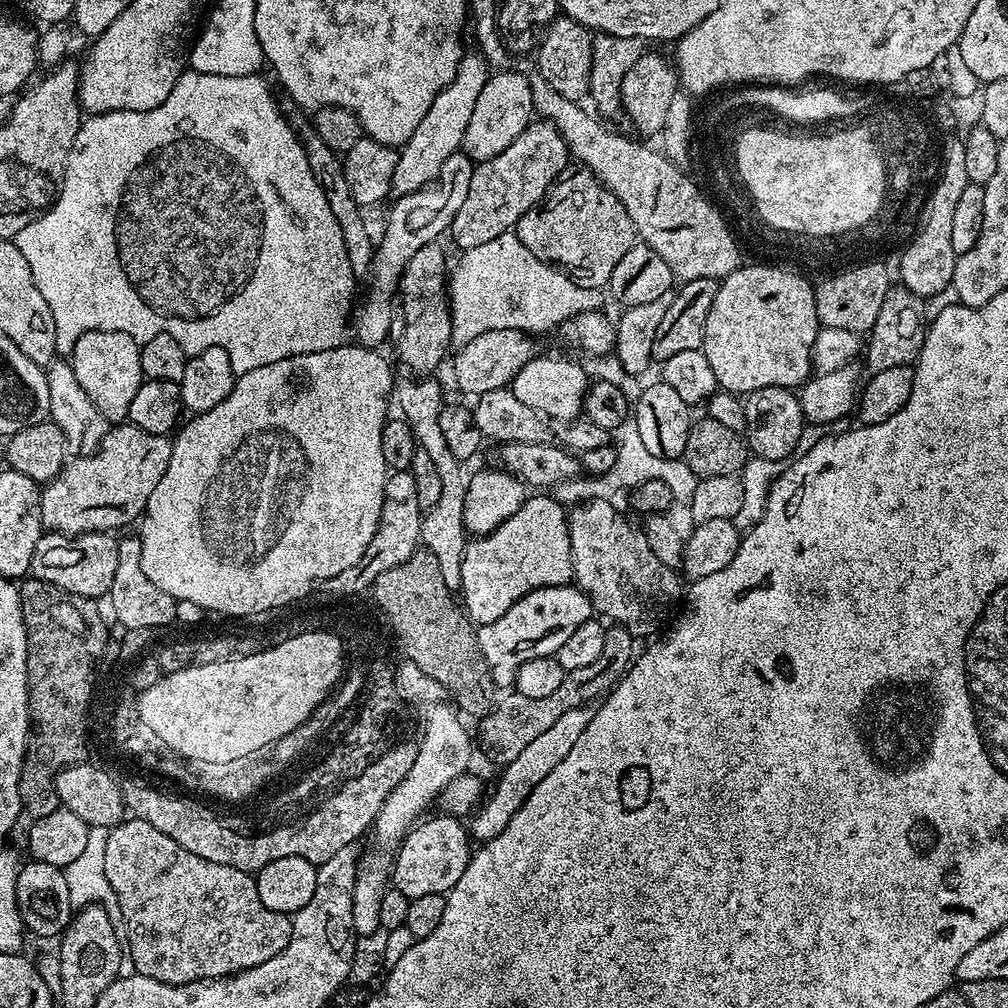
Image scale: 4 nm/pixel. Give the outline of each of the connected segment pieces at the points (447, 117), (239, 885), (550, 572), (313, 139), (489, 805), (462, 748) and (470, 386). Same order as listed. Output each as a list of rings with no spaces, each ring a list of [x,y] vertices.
[[[466,54],[461,60],[454,78],[430,102],[430,110],[418,122],[414,134],[399,149],[391,191],[396,196],[405,196],[422,186],[426,186],[442,170],[446,158],[450,154],[461,151],[466,126],[470,126],[470,114],[474,114],[474,102],[478,102],[478,94],[482,94],[482,86],[486,86],[490,69],[484,57],[479,54]]]
[[[135,818],[121,820],[108,833],[104,861],[106,862],[106,878],[118,898],[120,920],[122,925],[124,924],[125,933],[123,932],[123,935],[126,937],[126,956],[127,959],[128,956],[132,959],[132,964],[136,967],[133,969],[139,975],[149,976],[158,982],[166,982],[167,984],[216,980],[219,976],[234,976],[237,972],[244,972],[248,968],[253,968],[274,958],[274,954],[281,952],[290,942],[292,916],[283,912],[271,912],[262,902],[262,898],[258,898],[258,886],[249,873],[230,866],[218,866],[218,862],[206,862],[206,858],[198,858],[198,854],[190,854],[190,850],[178,846],[178,842],[174,842],[174,838],[166,838],[166,834],[162,834],[162,830],[154,830],[154,826],[150,826],[150,822],[142,822]]]
[[[532,494],[518,514],[484,536],[469,539],[461,562],[459,595],[462,607],[473,625],[479,626],[502,618],[514,602],[546,586],[567,584],[573,579],[572,551],[565,505],[548,494]]]
[[[292,110],[287,113],[288,125],[296,132],[296,137],[300,139],[300,144],[306,150],[306,162],[310,162],[310,174],[314,174],[314,178],[318,182],[318,186],[322,186],[322,194],[326,194],[326,203],[330,206],[330,211],[334,214],[334,219],[338,222],[338,227],[342,230],[342,242],[346,242],[346,258],[350,258],[350,266],[352,267],[352,275],[357,278],[367,277],[372,271],[372,253],[374,251],[374,236],[368,233],[368,224],[364,221],[362,206],[354,198],[354,194],[350,194],[350,186],[346,183],[344,174],[344,161],[334,150],[330,150],[326,146],[326,142],[322,142],[322,138],[318,138],[318,134],[312,129],[312,121],[303,111]]]
[[[586,704],[566,710],[566,714],[557,718],[544,733],[538,734],[538,738],[534,738],[534,742],[530,742],[530,746],[526,746],[526,750],[522,750],[518,758],[514,758],[514,762],[503,765],[501,772],[504,773],[501,774],[500,781],[493,786],[489,796],[487,793],[483,797],[482,803],[471,813],[467,821],[466,827],[473,841],[493,840],[498,834],[502,834],[502,830],[506,830],[506,822],[510,822],[510,818],[518,814],[522,802],[526,802],[534,786],[538,786],[538,782],[542,782],[542,778],[546,778],[546,774],[550,774],[550,770],[554,770],[554,766],[558,766],[558,762],[562,762],[566,754],[570,754],[570,749],[574,742],[578,742],[582,730],[590,726],[592,714],[593,709]]]
[[[434,704],[424,714],[424,724],[422,726],[422,734],[419,735],[419,750],[415,755],[415,760],[406,778],[398,782],[394,790],[390,792],[386,802],[382,804],[376,819],[373,823],[370,837],[372,836],[372,850],[373,853],[361,857],[356,869],[355,888],[353,895],[353,902],[351,903],[351,924],[353,933],[359,937],[381,929],[379,921],[379,903],[381,902],[382,894],[388,882],[387,871],[379,870],[380,867],[387,867],[391,863],[391,856],[395,853],[396,849],[400,847],[401,841],[408,829],[423,815],[424,811],[431,803],[434,804],[435,800],[439,797],[440,792],[453,781],[454,778],[461,775],[461,773],[469,769],[469,762],[472,758],[472,748],[474,752],[474,744],[470,742],[470,736],[463,724],[460,722],[461,717],[457,711],[449,705]]]
[[[486,330],[470,342],[459,345],[452,360],[452,376],[456,384],[472,398],[486,394],[486,390],[498,390],[511,385],[512,379],[537,355],[538,348],[531,335],[510,330]]]

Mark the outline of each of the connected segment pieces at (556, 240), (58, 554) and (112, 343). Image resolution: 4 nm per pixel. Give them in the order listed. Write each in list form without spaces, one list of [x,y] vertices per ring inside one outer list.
[[[583,166],[565,168],[543,200],[522,214],[514,231],[534,258],[563,266],[568,277],[583,288],[603,289],[610,274],[614,274],[614,266],[618,266],[626,250],[638,242],[636,227],[630,222],[630,214],[626,214],[626,206],[622,206],[615,194]]]
[[[48,532],[38,538],[38,546],[34,546],[31,575],[42,582],[50,582],[70,594],[107,597],[112,591],[114,573],[118,566],[117,537],[106,532],[87,532],[81,536],[64,536],[60,532]]]
[[[96,328],[93,332],[84,332],[72,348],[70,363],[79,385],[98,413],[104,415],[109,422],[127,421],[130,402],[134,402],[138,386],[146,379],[137,340],[127,331],[115,332],[112,328]]]

